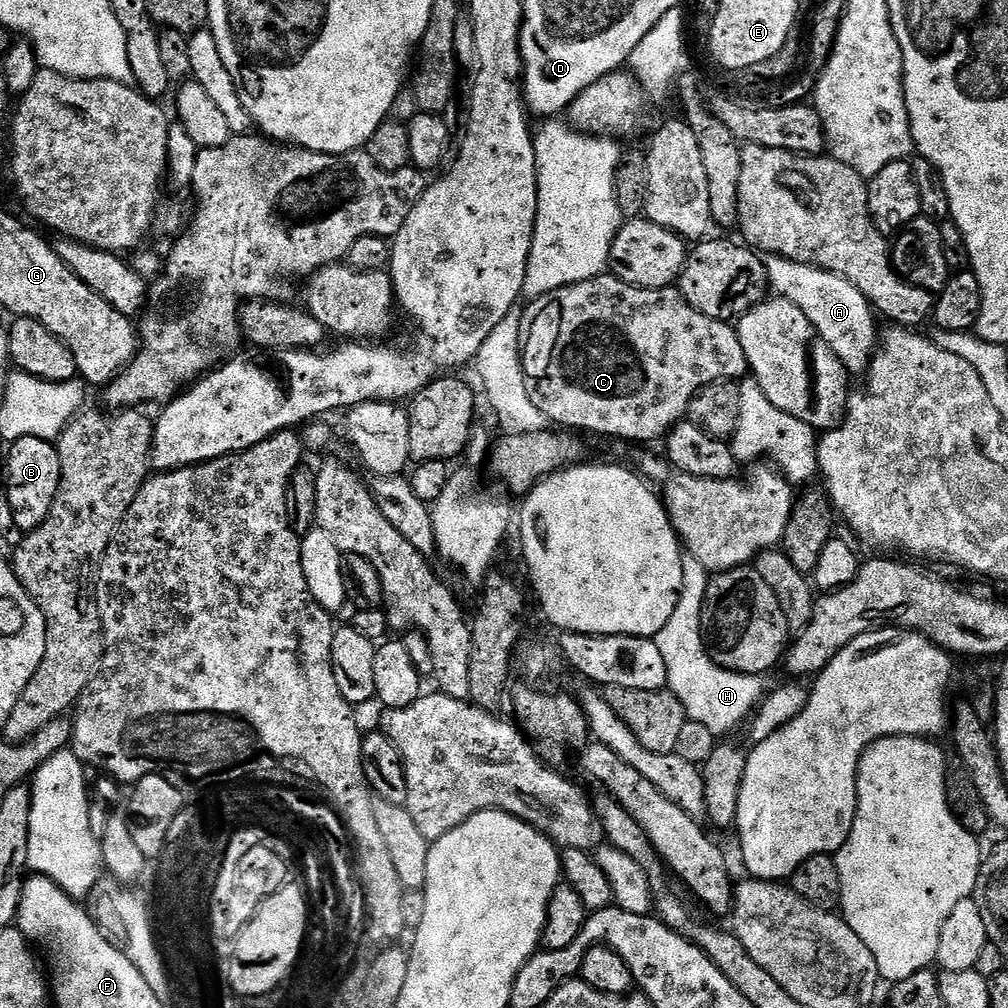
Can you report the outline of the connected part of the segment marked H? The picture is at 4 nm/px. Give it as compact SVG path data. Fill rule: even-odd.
M692 562L685 567L678 606L674 606L670 622L662 626L654 639L666 666L667 691L674 693L678 702L682 702L689 721L702 723L716 738L724 738L727 732L734 731L744 719L745 723L755 713L766 695L766 687L760 676L727 672L708 657L702 634L702 602L706 598L709 579L709 573L701 564Z

